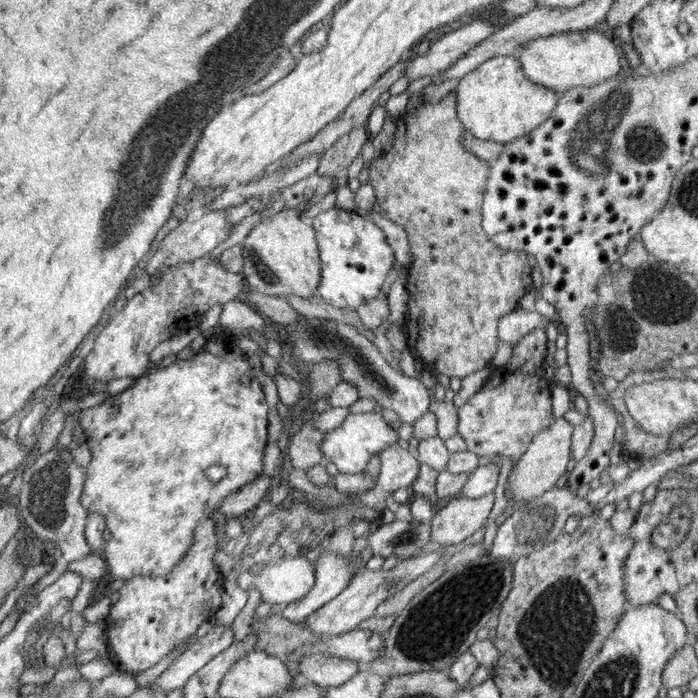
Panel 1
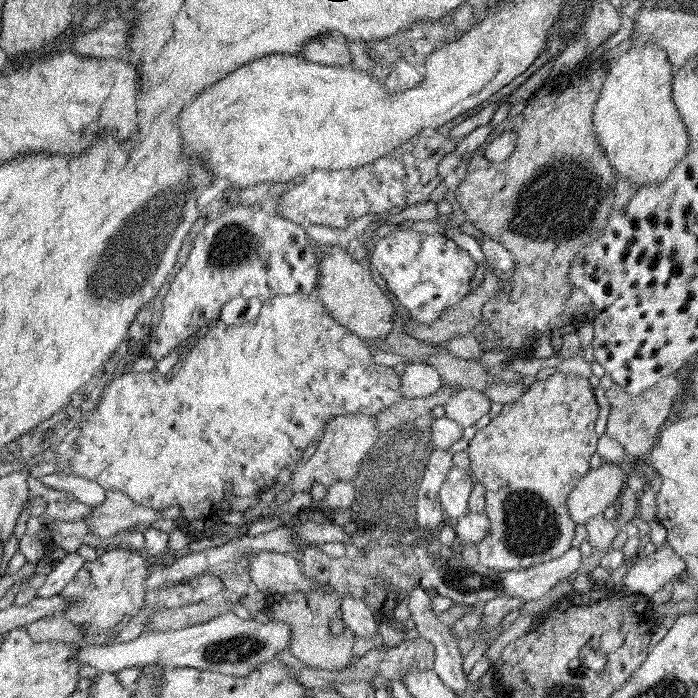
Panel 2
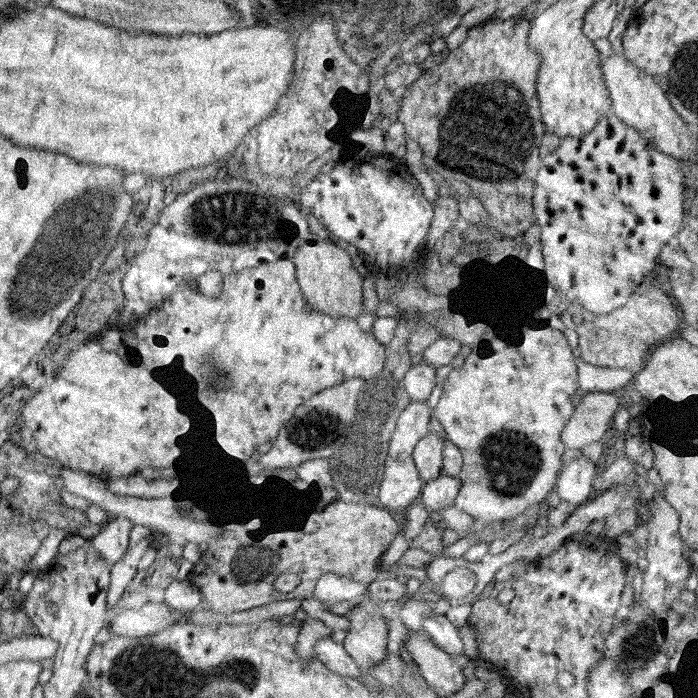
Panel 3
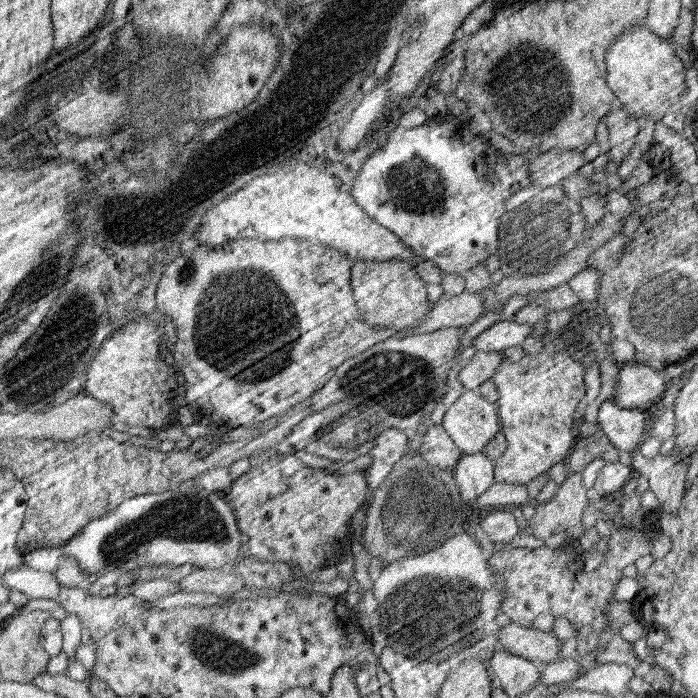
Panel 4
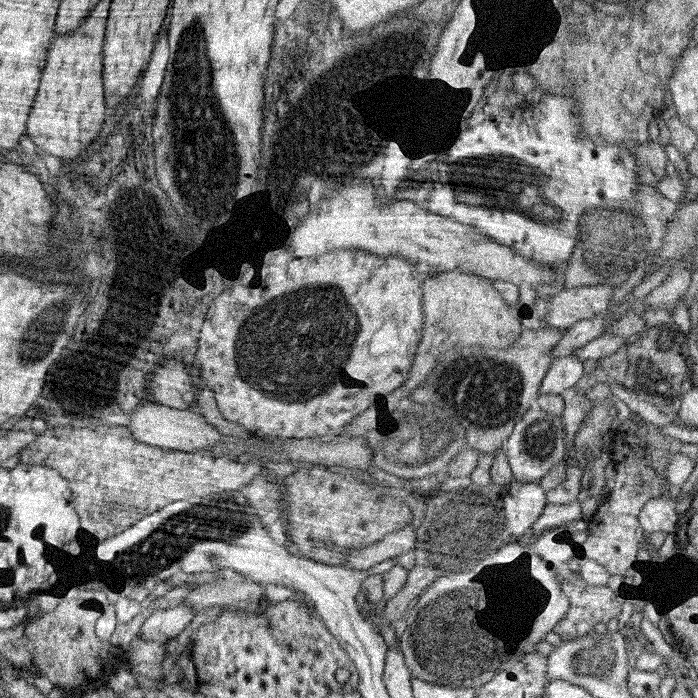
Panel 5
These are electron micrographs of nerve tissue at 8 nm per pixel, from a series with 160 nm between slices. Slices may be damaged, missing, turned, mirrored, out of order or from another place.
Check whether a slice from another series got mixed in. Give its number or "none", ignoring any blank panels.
none

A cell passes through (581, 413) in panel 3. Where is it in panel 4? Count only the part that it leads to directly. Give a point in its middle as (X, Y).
(638, 386)

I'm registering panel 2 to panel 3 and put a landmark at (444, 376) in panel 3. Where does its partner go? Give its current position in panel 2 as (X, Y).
(482, 428)

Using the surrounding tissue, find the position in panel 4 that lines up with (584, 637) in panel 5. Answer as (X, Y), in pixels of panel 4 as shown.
(542, 621)

